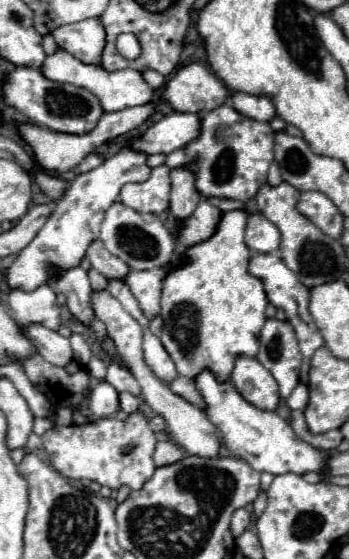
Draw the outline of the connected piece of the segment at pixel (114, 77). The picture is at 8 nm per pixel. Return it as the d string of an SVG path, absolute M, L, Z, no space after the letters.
M57 49L53 55L49 55L41 67L41 73L51 81L63 81L63 83L71 83L77 87L85 87L95 97L99 97L99 101L103 103L103 113L121 111L127 107L135 107L139 103L149 103L153 99L153 89L147 85L147 81L143 79L143 75L139 71L123 69L123 71L109 73L101 65L87 65L87 63L75 59L65 49Z

